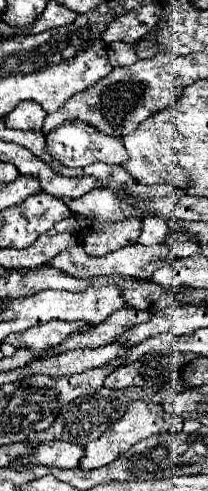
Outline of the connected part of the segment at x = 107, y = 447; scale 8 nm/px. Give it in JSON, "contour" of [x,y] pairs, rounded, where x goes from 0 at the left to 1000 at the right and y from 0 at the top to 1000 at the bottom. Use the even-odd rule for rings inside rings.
{"contour":[[[683,813],[635,817],[606,833],[606,845],[587,845],[538,870],[519,870],[519,878],[500,878],[481,894],[462,894],[404,910],[404,935],[385,935],[385,955],[500,951],[500,947],[538,943],[548,935],[567,935],[644,902],[663,902],[740,882],[808,882],[808,878],[856,878],[856,874],[875,874],[875,853],[808,845],[779,833],[779,821],[721,821],[721,817],[683,817]]]}

